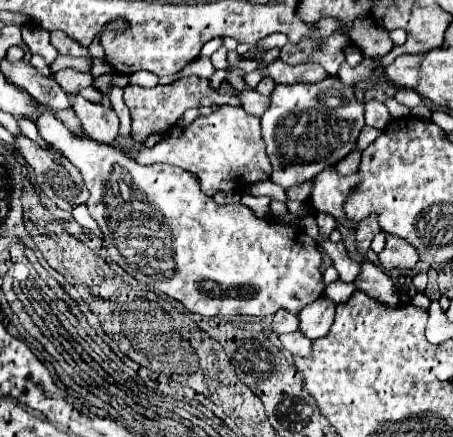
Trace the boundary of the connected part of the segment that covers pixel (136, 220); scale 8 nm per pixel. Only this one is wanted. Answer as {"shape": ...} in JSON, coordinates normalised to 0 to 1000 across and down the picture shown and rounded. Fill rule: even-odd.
{"shape":[[[95,259],[82,291],[86,309],[179,391],[196,432],[196,487],[219,510],[245,593],[307,648],[355,643],[355,666],[400,689],[417,716],[457,725],[585,725],[616,707],[660,716],[713,675],[709,579],[669,524],[567,501],[528,465],[479,469],[444,442],[435,410],[408,387],[360,373],[307,378],[245,332],[161,314],[113,259]],[[400,588],[417,588],[417,606],[400,606]]]}

